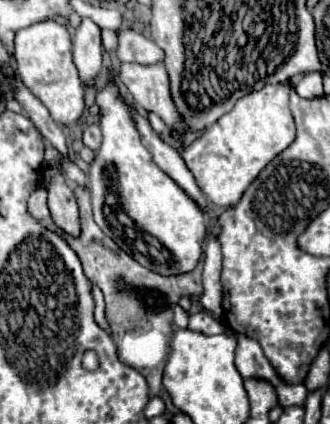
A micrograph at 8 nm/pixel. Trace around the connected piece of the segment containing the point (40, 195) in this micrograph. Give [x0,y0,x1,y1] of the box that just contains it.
[28,186,53,228]

